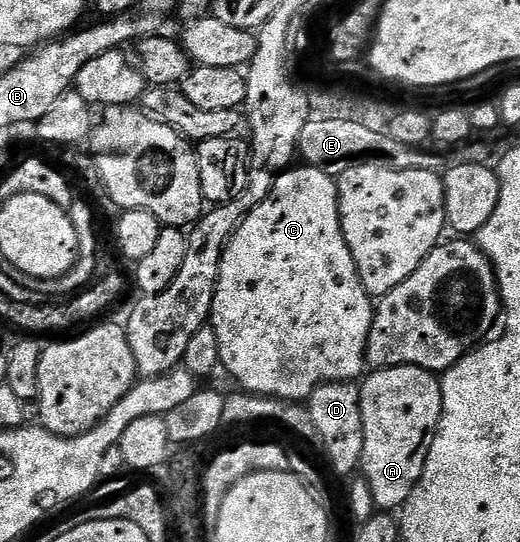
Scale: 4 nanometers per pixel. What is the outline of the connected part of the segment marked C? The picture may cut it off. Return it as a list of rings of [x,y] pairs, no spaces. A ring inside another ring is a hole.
[[[295,165],[278,175],[272,192],[236,228],[236,232],[226,239],[226,247],[220,260],[220,276],[216,284],[216,292],[210,309],[209,325],[216,332],[216,341],[220,344],[220,366],[227,370],[243,391],[252,394],[263,394],[269,398],[287,398],[290,402],[302,402],[309,399],[310,394],[325,382],[354,382],[363,377],[362,370],[367,369],[366,345],[374,319],[375,303],[372,296],[364,288],[360,280],[360,272],[356,268],[356,260],[346,247],[342,225],[338,219],[338,183],[331,175],[314,166]]]

